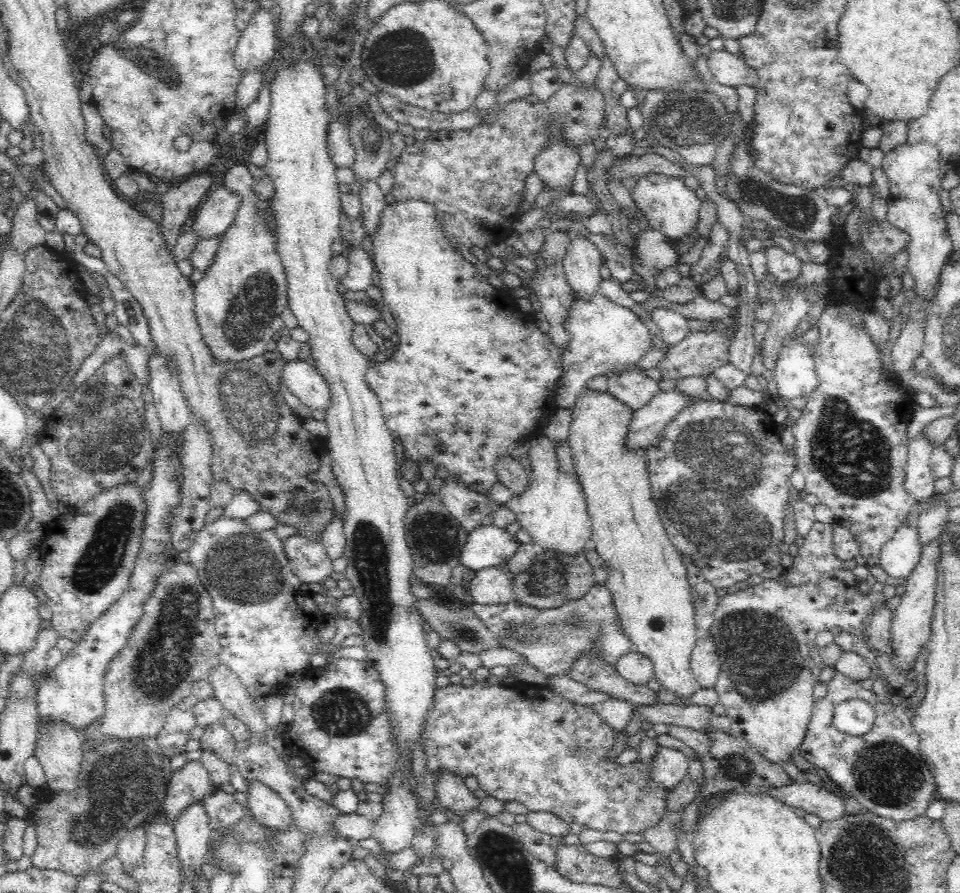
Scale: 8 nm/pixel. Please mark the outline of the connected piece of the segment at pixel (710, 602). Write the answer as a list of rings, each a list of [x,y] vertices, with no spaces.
[[[681,554],[681,559],[687,568],[687,579],[693,596],[695,623],[699,633],[703,633],[714,620],[714,610],[720,597],[716,593],[716,588],[704,578],[701,568],[694,564],[692,558]]]

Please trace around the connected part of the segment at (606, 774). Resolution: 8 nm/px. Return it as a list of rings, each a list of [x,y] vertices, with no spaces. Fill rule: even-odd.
[[[482,681],[469,688],[450,684],[437,689],[423,732],[428,770],[435,780],[440,771],[448,771],[461,779],[475,776],[479,788],[498,800],[515,800],[529,812],[550,812],[570,826],[576,823],[583,829],[598,832],[638,833],[662,821],[667,792],[657,786],[650,786],[650,792],[643,791],[649,780],[649,766],[618,766],[615,758],[604,760],[614,744],[614,736],[620,734],[614,734],[612,727],[606,726],[591,708],[578,703],[572,706],[571,701],[554,694],[548,686],[537,686],[536,696],[528,692],[528,686],[520,686],[520,682],[516,688],[492,686]]]

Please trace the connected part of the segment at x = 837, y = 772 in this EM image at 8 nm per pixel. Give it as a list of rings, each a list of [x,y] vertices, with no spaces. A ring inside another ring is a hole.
[[[835,672],[826,685],[826,696],[814,705],[803,742],[798,748],[802,758],[810,762],[814,768],[826,771],[828,777],[836,786],[842,787],[849,796],[856,798],[858,803],[864,808],[868,808],[868,811],[875,816],[904,822],[925,815],[930,801],[936,793],[936,780],[934,780],[934,776],[930,773],[925,760],[920,755],[918,733],[911,725],[912,714],[916,711],[917,706],[911,706],[907,702],[897,707],[889,703],[882,704],[871,690],[864,689],[858,681],[850,680],[840,672]],[[855,698],[872,705],[872,709],[874,709],[872,728],[863,736],[844,734],[833,725],[835,706]]]

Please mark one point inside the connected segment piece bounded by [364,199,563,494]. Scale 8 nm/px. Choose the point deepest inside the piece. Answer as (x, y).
(471, 373)

